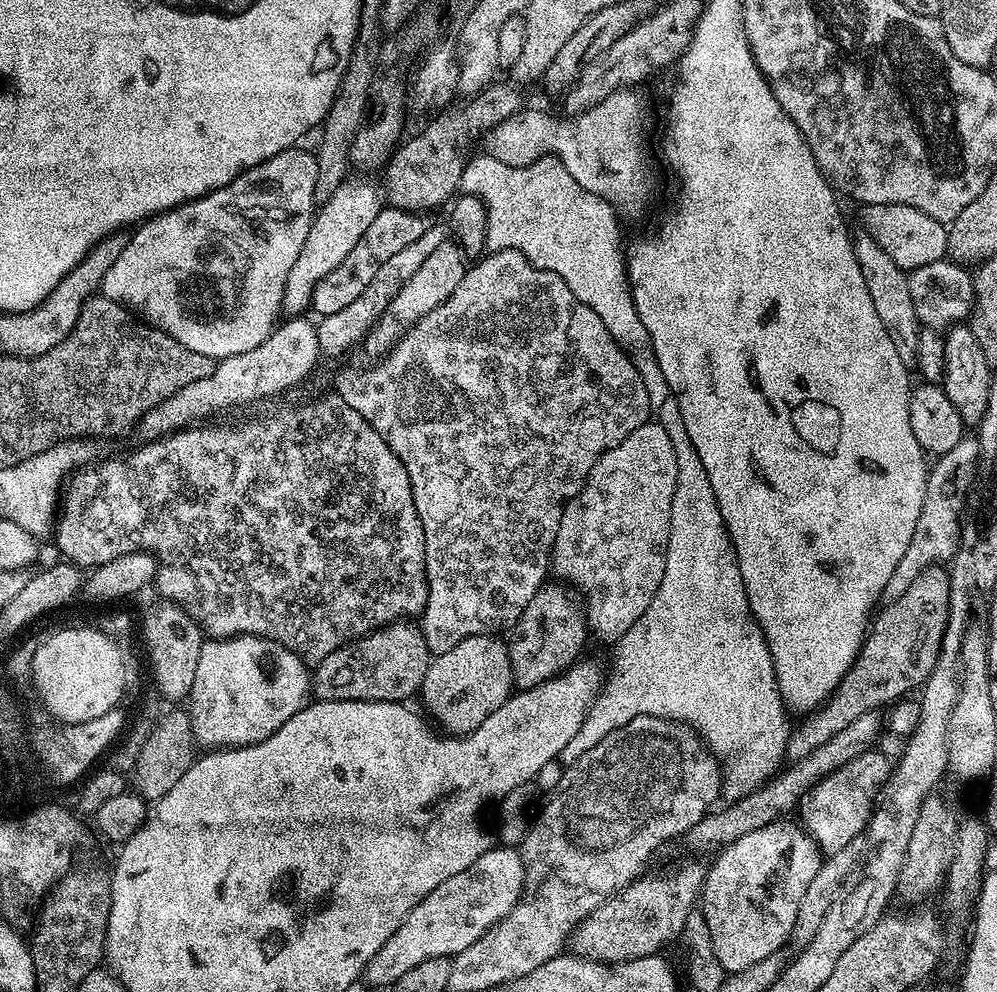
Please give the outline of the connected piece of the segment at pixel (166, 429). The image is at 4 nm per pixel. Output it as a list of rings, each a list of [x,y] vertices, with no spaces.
[[[288,318],[277,323],[262,346],[254,346],[254,350],[246,350],[246,354],[234,354],[219,361],[209,377],[191,382],[150,410],[138,424],[143,439],[148,442],[159,440],[203,421],[200,419],[211,412],[236,408],[239,404],[252,404],[255,400],[288,392],[295,384],[302,383],[315,370],[316,359],[322,356],[316,324],[304,319],[308,318]]]

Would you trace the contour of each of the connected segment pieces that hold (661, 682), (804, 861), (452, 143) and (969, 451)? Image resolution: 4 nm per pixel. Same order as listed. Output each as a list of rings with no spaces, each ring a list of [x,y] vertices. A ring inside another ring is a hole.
[[[669,396],[666,398],[666,402],[662,403],[658,411],[658,422],[666,430],[666,434],[670,434],[670,446],[674,446],[674,458],[678,462],[674,502],[670,502],[670,534],[666,546],[666,570],[662,574],[662,586],[658,586],[658,594],[654,594],[650,606],[646,606],[646,614],[642,614],[642,618],[638,618],[638,622],[634,622],[634,626],[630,626],[630,630],[626,630],[626,634],[622,634],[622,638],[615,641],[613,648],[616,649],[612,652],[612,668],[610,664],[606,672],[604,687],[596,695],[596,701],[590,706],[578,734],[574,734],[574,738],[570,738],[566,750],[562,750],[559,761],[565,766],[572,764],[578,758],[582,758],[582,754],[594,750],[594,746],[598,746],[598,742],[602,742],[602,738],[606,738],[606,734],[614,734],[614,730],[626,726],[626,722],[630,722],[639,716],[681,720],[684,724],[695,728],[712,753],[722,761],[722,796],[725,801],[731,802],[740,800],[743,796],[749,796],[752,791],[764,784],[770,777],[773,777],[781,767],[780,760],[785,759],[790,733],[790,725],[788,726],[789,713],[784,707],[784,699],[781,698],[778,690],[778,682],[774,674],[774,662],[770,658],[768,643],[750,610],[750,602],[746,598],[746,586],[742,578],[742,570],[738,566],[736,551],[731,538],[728,537],[720,507],[714,498],[714,486],[710,486],[710,478],[706,478],[706,466],[702,466],[702,458],[698,458],[698,450],[694,450],[694,442],[690,442],[690,434],[686,434],[686,422],[682,422],[682,410],[678,410],[678,402],[674,397]]]
[[[781,818],[775,820],[772,824],[762,826],[762,830],[754,830],[750,834],[742,834],[742,838],[738,838],[733,844],[729,844],[727,848],[719,849],[716,861],[710,864],[707,869],[703,891],[700,894],[698,901],[699,911],[703,912],[706,918],[706,926],[710,930],[710,942],[714,946],[714,954],[720,959],[720,964],[723,966],[725,973],[731,974],[741,972],[750,966],[754,966],[756,962],[762,958],[766,958],[772,952],[779,952],[787,945],[790,940],[790,914],[796,911],[796,906],[806,891],[806,886],[814,879],[814,874],[818,865],[822,860],[822,853],[817,848],[816,843],[812,841],[812,837],[804,831],[799,823],[787,824],[787,819]]]
[[[493,82],[475,96],[465,99],[461,108],[452,106],[441,111],[444,113],[437,120],[430,121],[421,136],[409,135],[397,147],[383,171],[382,192],[391,207],[428,214],[431,208],[447,205],[457,195],[464,165],[473,151],[472,139],[479,132],[480,135],[486,134],[494,126],[506,122],[506,118],[518,114],[525,107],[526,101],[520,93],[523,91],[515,83],[500,83]]]
[[[965,436],[953,450],[948,450],[931,463],[926,482],[926,502],[922,502],[922,514],[918,514],[914,538],[910,546],[906,546],[906,554],[902,554],[884,591],[888,600],[897,600],[902,594],[906,594],[906,590],[910,590],[910,582],[914,582],[918,574],[934,565],[947,563],[955,556],[960,545],[961,509],[965,496],[975,481],[979,458],[979,441],[975,437]]]

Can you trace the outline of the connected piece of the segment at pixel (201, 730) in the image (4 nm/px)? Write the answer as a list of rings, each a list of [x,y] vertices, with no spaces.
[[[229,636],[205,639],[186,711],[201,749],[241,748],[270,738],[312,699],[312,672],[298,654],[264,636]]]

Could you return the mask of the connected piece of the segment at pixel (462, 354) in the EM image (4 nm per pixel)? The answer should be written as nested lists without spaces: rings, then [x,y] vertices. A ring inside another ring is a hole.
[[[514,249],[493,251],[477,259],[465,271],[458,290],[454,290],[454,294],[450,294],[450,298],[446,298],[442,306],[419,320],[392,347],[387,356],[373,364],[376,365],[365,372],[342,373],[336,380],[334,392],[354,410],[358,410],[362,418],[366,418],[368,425],[388,443],[392,453],[408,471],[414,506],[418,510],[418,518],[424,531],[424,569],[428,579],[428,597],[420,625],[429,652],[432,655],[445,653],[465,638],[498,634],[508,627],[515,627],[519,623],[522,610],[530,606],[530,598],[534,598],[534,594],[549,579],[552,547],[565,506],[580,493],[601,454],[618,446],[618,442],[638,430],[638,426],[649,423],[650,409],[646,388],[635,364],[629,353],[607,332],[602,318],[590,306],[579,301],[557,273],[536,268],[522,253]],[[542,420],[566,424],[562,448],[554,450],[554,444],[546,444],[548,448],[534,448],[534,444],[530,444],[532,434],[540,434]]]

